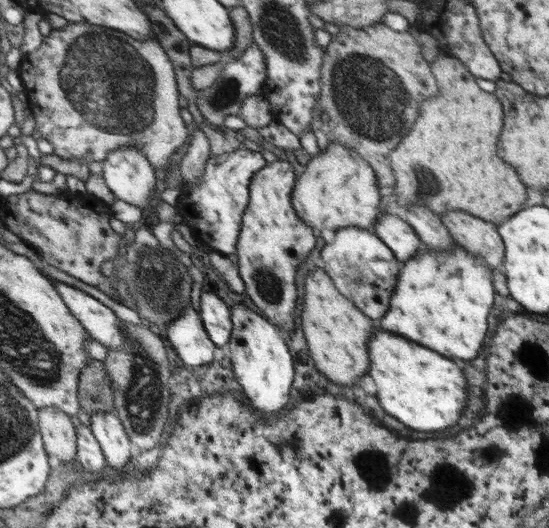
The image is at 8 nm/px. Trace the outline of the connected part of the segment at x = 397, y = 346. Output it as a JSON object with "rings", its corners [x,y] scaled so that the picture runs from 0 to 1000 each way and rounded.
{"rings":[[[694,623],[676,650],[676,718],[694,775],[756,816],[803,816],[829,805],[851,759],[847,714],[825,684]]]}

